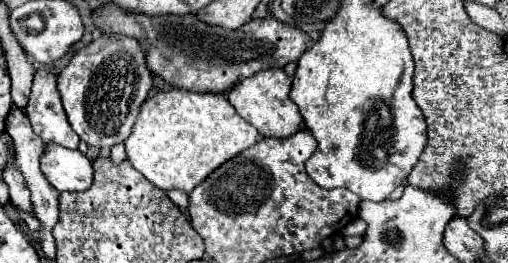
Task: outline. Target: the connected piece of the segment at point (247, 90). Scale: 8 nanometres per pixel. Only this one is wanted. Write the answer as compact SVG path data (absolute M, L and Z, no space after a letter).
M269 68L235 84L227 92L227 100L243 120L247 120L259 130L263 138L289 138L301 130L303 122L295 102L289 100L289 90L291 90L291 78L281 68Z

